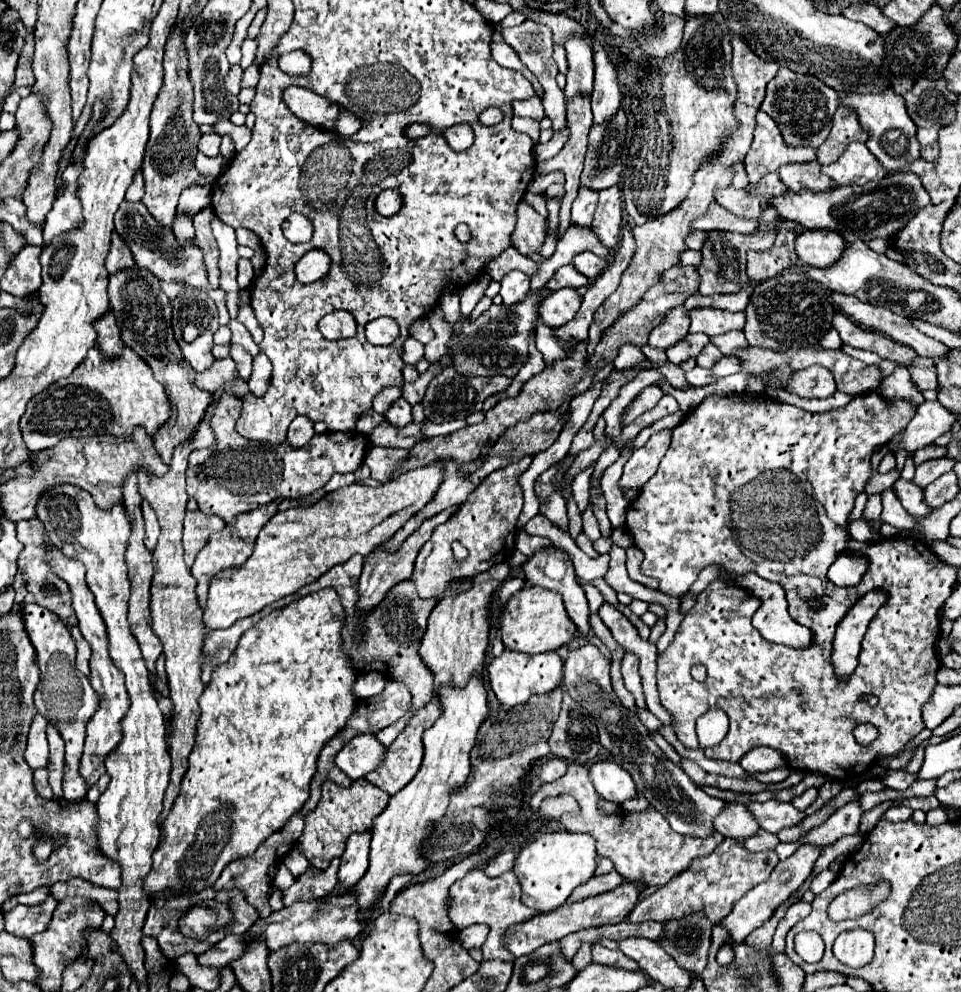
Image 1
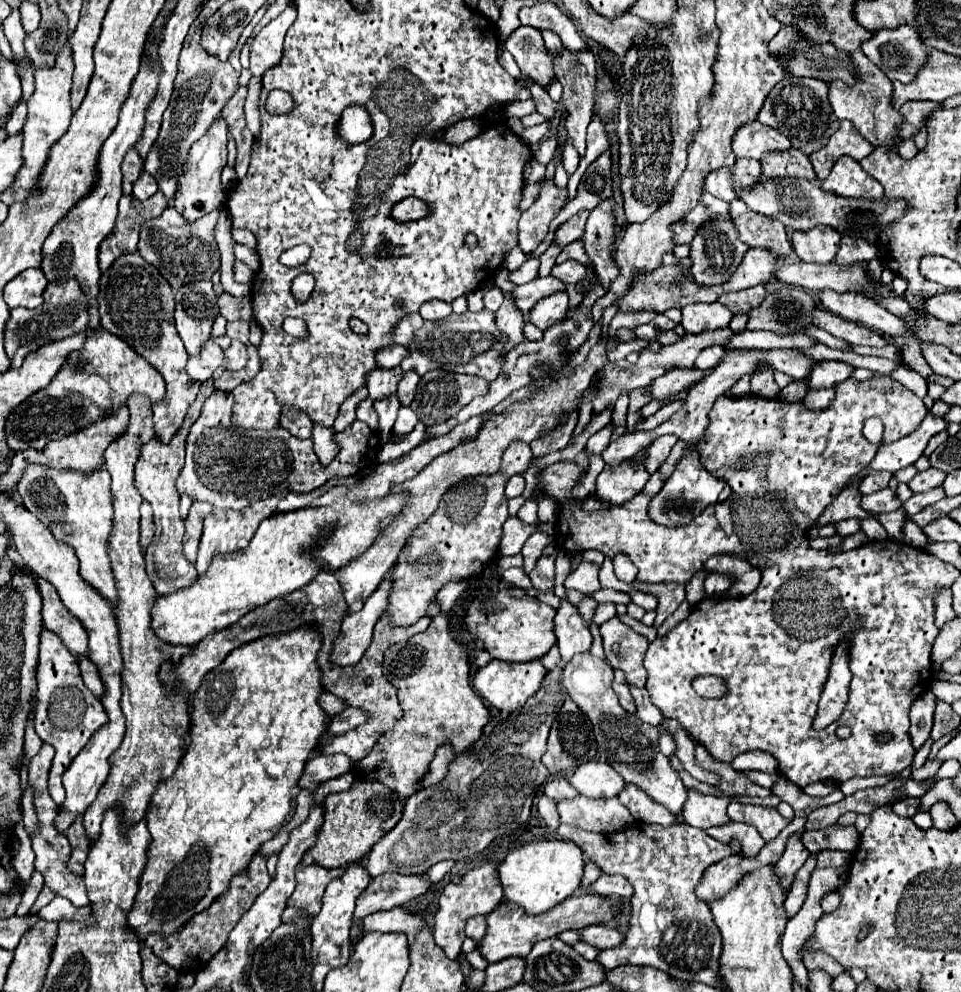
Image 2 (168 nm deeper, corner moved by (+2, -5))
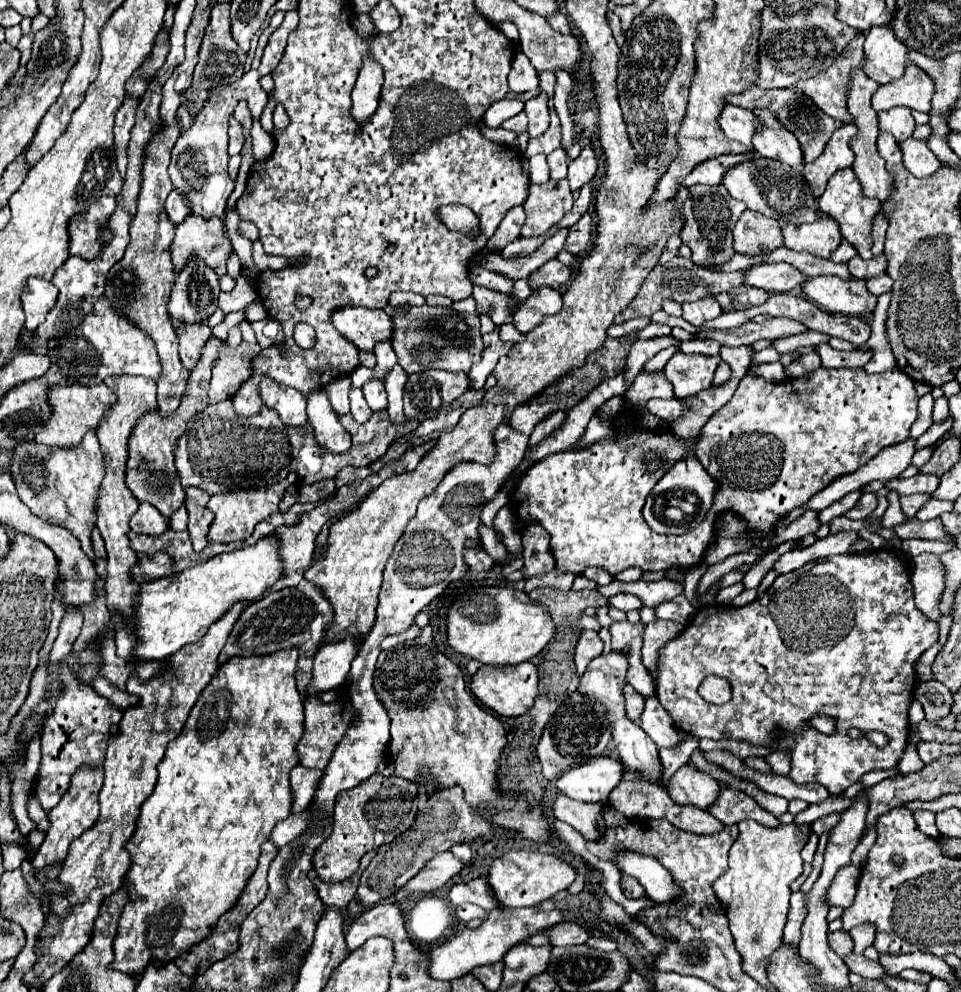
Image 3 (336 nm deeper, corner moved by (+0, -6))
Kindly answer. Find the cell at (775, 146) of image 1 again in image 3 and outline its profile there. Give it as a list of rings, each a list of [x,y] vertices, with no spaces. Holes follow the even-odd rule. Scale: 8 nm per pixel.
[[[725,104],[719,114],[719,126],[729,140],[737,140],[747,148],[753,148],[751,136],[755,128],[759,128],[759,120],[755,120],[755,116],[751,116],[749,110],[733,104]]]

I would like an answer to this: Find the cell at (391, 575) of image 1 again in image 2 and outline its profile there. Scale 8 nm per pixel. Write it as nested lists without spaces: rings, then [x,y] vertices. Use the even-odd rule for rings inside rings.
[[[393,569],[387,573],[387,577],[379,583],[377,591],[363,603],[363,609],[357,613],[347,613],[343,617],[341,633],[333,643],[331,661],[337,665],[357,665],[359,659],[365,655],[365,651],[371,645],[373,639],[373,627],[383,615],[383,611],[389,607],[389,591],[393,581],[389,579]]]

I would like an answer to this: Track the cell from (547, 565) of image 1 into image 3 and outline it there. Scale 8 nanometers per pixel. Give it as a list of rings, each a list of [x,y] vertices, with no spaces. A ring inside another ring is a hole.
[[[585,630],[579,638],[579,644],[575,648],[575,664],[577,664],[577,674],[581,676],[587,670],[587,664],[597,658],[603,652],[603,642],[593,630]]]

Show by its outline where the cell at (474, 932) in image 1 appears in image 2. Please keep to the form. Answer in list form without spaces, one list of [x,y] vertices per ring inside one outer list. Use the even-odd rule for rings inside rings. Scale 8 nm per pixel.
[[[485,915],[471,917],[471,919],[467,921],[465,933],[467,933],[467,937],[471,937],[475,943],[481,943],[481,939],[483,939],[485,933],[487,933],[487,921],[485,921]]]

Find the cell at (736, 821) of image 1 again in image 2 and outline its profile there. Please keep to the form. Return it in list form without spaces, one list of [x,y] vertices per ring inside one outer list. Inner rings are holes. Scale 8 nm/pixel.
[[[689,791],[689,799],[685,803],[685,823],[697,827],[697,829],[709,829],[709,827],[721,827],[731,823],[727,815],[727,797],[713,797],[703,795],[697,791]]]

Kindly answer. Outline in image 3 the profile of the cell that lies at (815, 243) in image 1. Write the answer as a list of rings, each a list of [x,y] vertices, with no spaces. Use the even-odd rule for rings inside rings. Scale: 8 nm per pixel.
[[[819,216],[811,224],[785,224],[783,226],[785,246],[797,252],[809,252],[819,258],[829,258],[831,252],[841,244],[843,236],[839,224],[829,216]]]

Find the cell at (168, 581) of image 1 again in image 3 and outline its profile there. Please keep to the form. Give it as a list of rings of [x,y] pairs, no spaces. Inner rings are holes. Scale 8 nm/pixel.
[[[207,340],[207,344],[201,348],[197,366],[191,370],[187,388],[183,392],[179,408],[171,416],[161,416],[159,410],[145,412],[129,436],[129,456],[125,466],[125,484],[131,490],[131,494],[139,502],[151,502],[163,516],[171,516],[185,500],[185,490],[179,482],[179,474],[175,468],[175,442],[185,432],[185,424],[191,416],[203,412],[207,408],[207,390],[211,380],[211,364],[219,355],[220,340]]]

